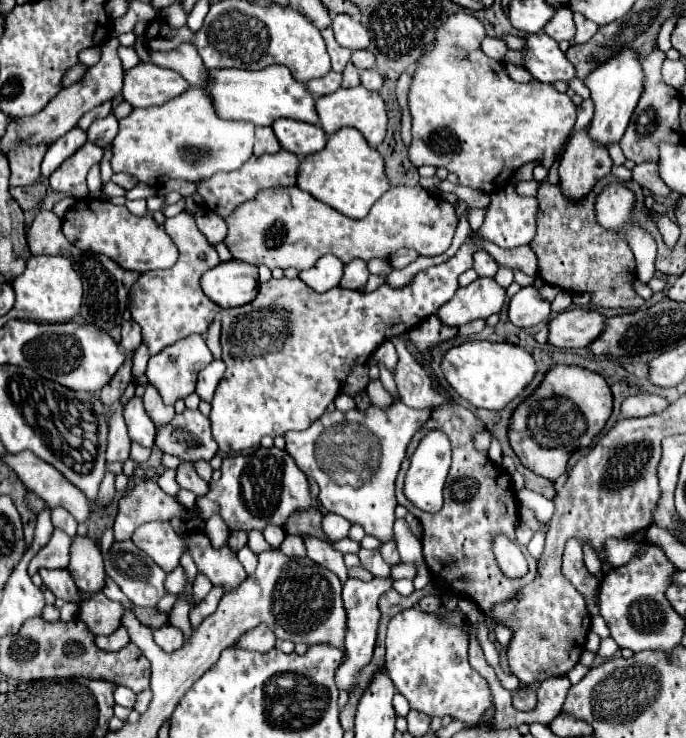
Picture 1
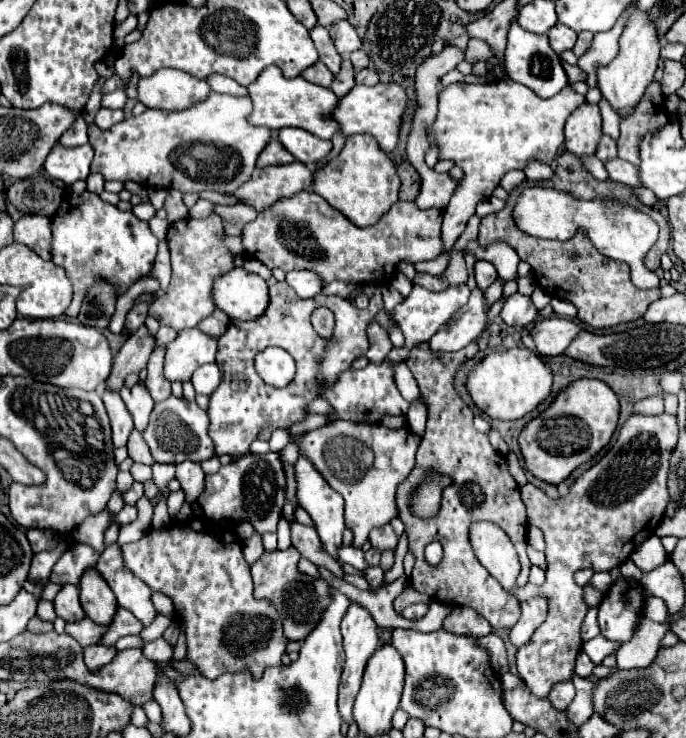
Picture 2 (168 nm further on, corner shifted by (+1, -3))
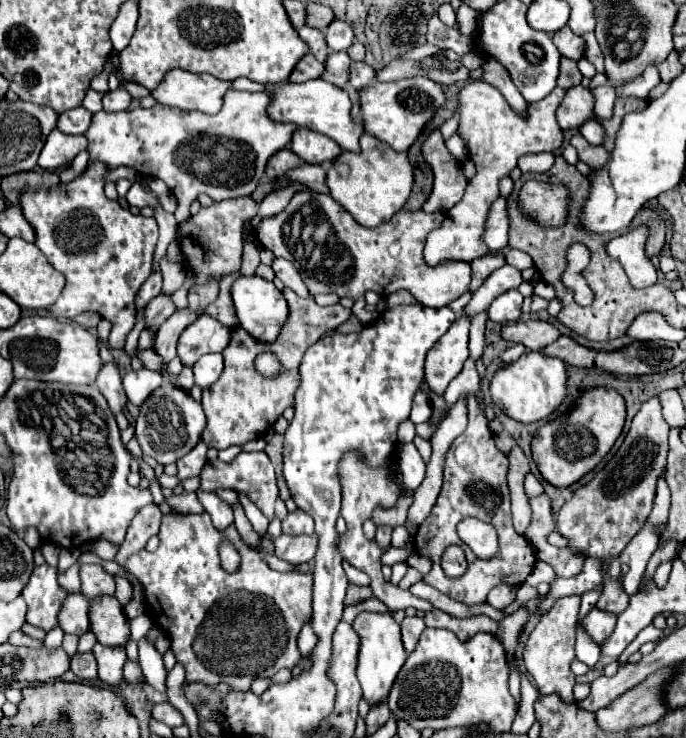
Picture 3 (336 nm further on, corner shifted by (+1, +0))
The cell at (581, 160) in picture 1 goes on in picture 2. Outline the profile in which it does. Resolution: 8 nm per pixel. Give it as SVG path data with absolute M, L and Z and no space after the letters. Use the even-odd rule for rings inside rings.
M588 102L580 104L568 116L564 134L566 134L564 146L568 152L576 156L594 154L596 144L600 142L602 136L602 120L600 120L598 104L588 104Z

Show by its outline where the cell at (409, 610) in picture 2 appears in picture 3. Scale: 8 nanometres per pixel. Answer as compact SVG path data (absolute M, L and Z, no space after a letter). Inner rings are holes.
M414 615L414 617L404 617L404 621L400 623L402 627L402 641L404 641L404 649L410 653L414 649L414 645L418 643L418 637L422 633L422 629L426 627L424 625L424 619Z

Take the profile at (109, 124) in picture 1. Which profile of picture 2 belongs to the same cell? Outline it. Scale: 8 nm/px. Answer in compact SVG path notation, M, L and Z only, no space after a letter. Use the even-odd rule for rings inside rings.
M100 108L98 110L98 114L96 114L96 124L100 126L100 128L110 128L110 126L114 126L114 124L118 124L118 122L122 122L124 120L124 110L110 110L110 108Z

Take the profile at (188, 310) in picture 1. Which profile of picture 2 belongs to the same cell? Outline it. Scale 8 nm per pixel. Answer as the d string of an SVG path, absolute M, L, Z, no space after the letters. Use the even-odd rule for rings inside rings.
M214 212L202 220L184 218L170 224L166 242L172 254L172 280L168 292L150 306L150 314L160 316L162 324L168 324L180 332L182 328L194 328L202 318L212 314L212 310L216 308L212 300L214 280L236 268L234 254L226 248L222 238L224 222Z

